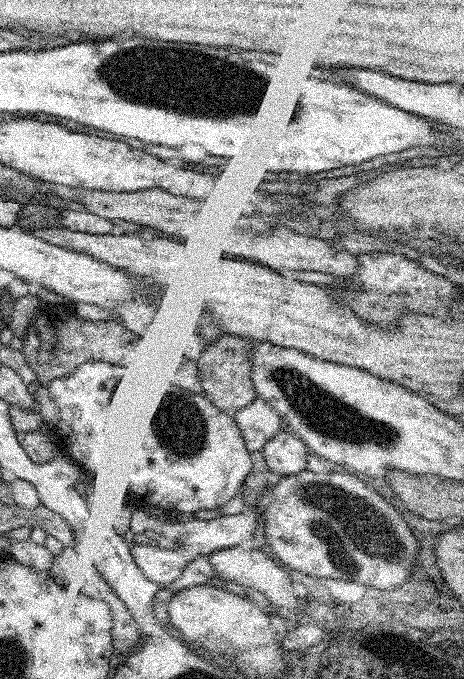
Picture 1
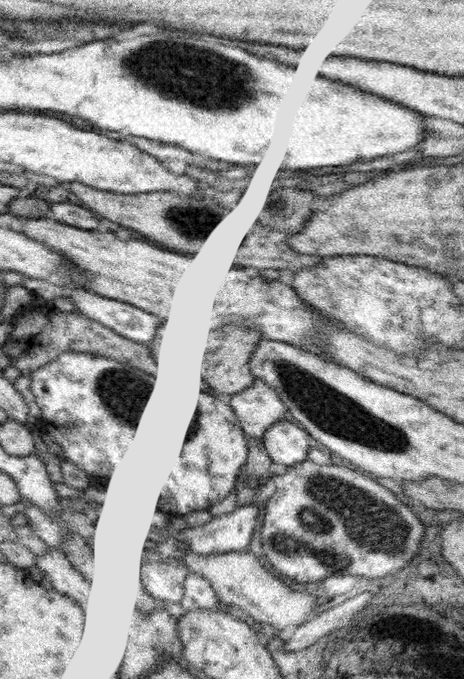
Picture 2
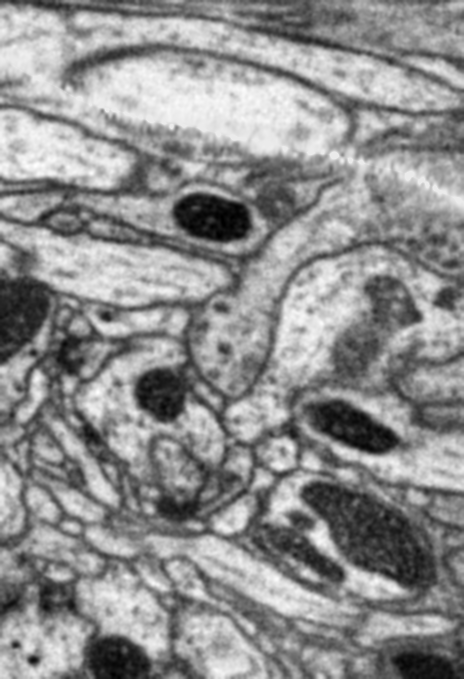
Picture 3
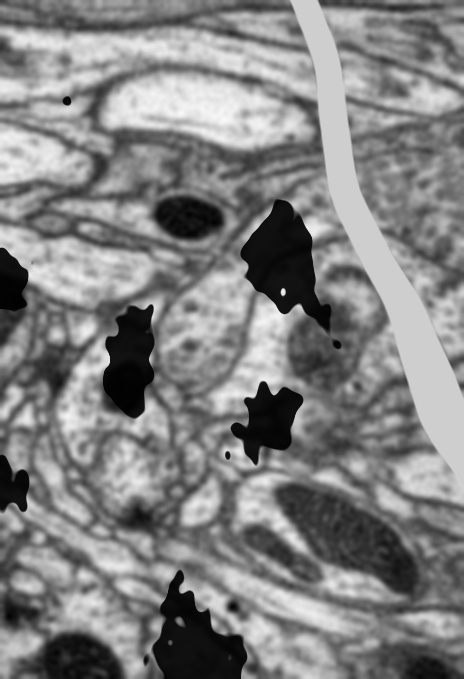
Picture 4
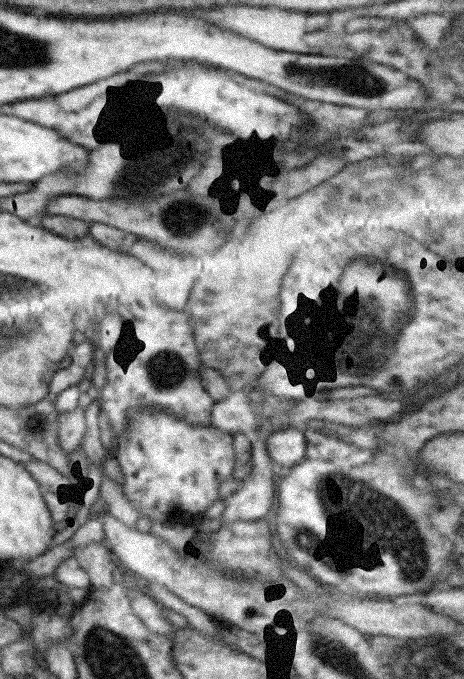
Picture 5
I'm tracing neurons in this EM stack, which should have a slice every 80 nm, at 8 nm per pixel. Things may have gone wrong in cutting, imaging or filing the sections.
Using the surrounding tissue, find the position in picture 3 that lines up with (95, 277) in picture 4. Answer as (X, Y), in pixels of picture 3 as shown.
(118, 276)

